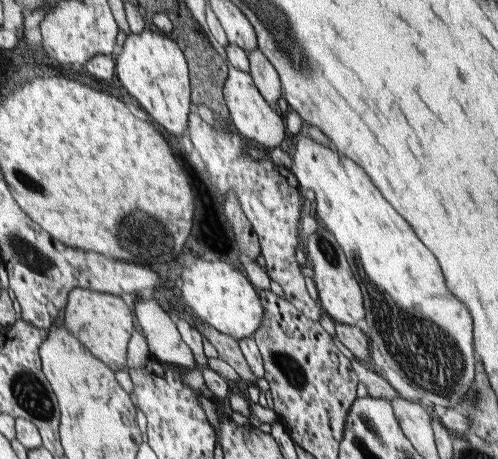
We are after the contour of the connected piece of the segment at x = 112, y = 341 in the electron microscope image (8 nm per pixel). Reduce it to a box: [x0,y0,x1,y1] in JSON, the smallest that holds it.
[58,289,132,371]

